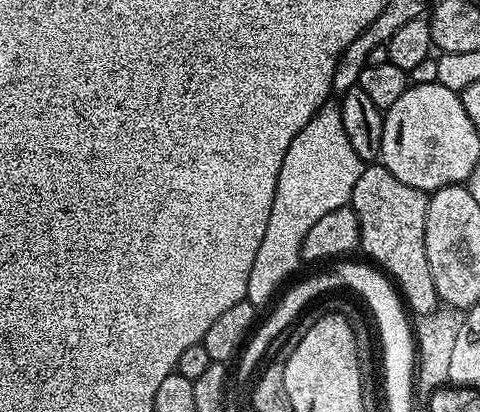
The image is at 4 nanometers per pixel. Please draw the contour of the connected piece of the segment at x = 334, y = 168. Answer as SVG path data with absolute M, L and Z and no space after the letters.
M333 103L319 107L316 115L300 127L300 135L292 139L292 147L288 147L288 155L284 155L284 163L280 163L268 227L264 239L260 239L260 251L256 251L252 271L246 280L246 300L251 305L270 305L279 290L294 277L302 261L304 235L308 235L308 230L322 216L328 215L328 211L336 211L349 202L352 187L356 187L356 179L360 179L363 168L360 155L356 155L352 143L348 143L341 108Z

